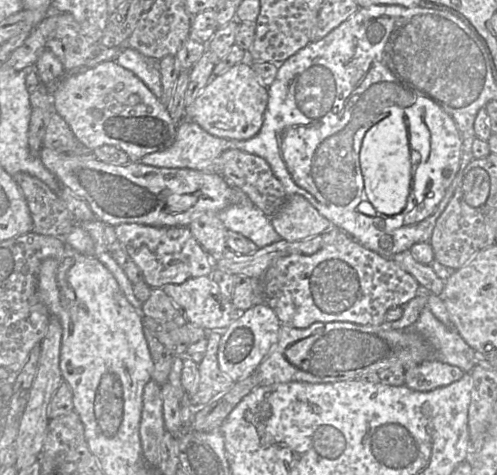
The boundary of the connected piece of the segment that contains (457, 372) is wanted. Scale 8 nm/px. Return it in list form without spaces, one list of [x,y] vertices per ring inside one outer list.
[[[428,359],[405,371],[405,385],[416,391],[431,391],[458,381],[465,372],[452,364]]]

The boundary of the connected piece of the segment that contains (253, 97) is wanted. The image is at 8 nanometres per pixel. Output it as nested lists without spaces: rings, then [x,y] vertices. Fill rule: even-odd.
[[[245,61],[214,76],[194,103],[186,106],[186,117],[213,136],[248,140],[260,131],[267,103],[268,87],[260,81],[250,63]]]

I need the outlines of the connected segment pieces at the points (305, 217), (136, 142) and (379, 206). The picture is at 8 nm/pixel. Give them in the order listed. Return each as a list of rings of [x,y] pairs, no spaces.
[[[299,194],[289,195],[271,224],[282,240],[294,242],[313,238],[330,229],[331,222]]]
[[[115,61],[101,62],[75,75],[67,74],[55,85],[53,95],[52,109],[66,121],[78,141],[88,149],[112,145],[124,151],[130,161],[139,162],[148,154],[170,148],[175,141],[177,124],[164,104],[134,73]]]
[[[393,108],[385,118],[373,125],[363,138],[359,151],[359,163],[364,181],[364,193],[366,200],[381,215],[393,216],[401,213],[410,195],[412,176],[409,137],[407,116],[401,108]]]

